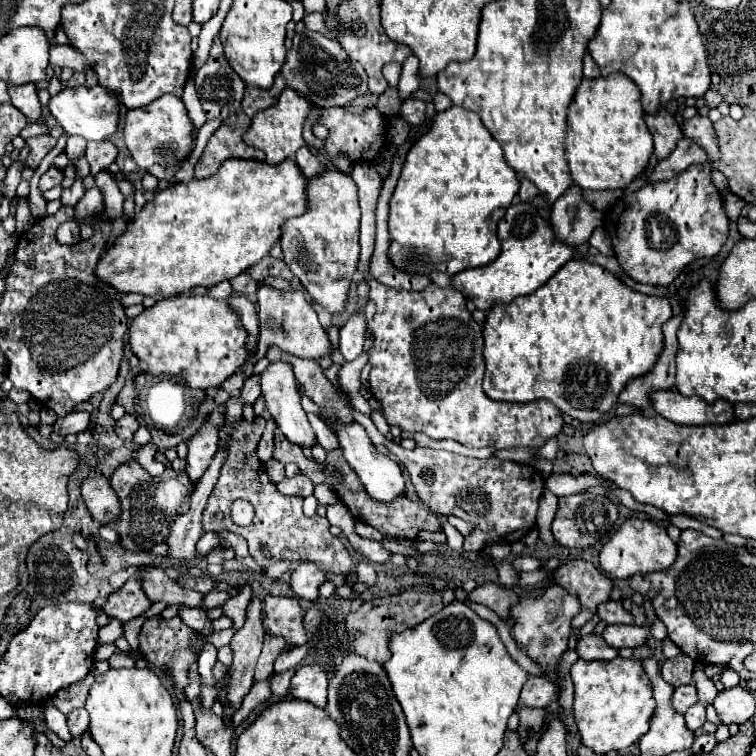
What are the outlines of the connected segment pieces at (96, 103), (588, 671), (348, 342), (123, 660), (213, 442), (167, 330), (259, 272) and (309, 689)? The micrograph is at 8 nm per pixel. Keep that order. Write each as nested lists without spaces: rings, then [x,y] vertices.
[[[64,87],[58,95],[50,97],[48,111],[54,115],[58,125],[66,131],[66,135],[80,135],[88,141],[104,141],[118,127],[118,101],[104,91],[104,87]]]
[[[616,657],[612,661],[578,659],[570,677],[574,683],[574,719],[582,745],[594,753],[622,751],[636,743],[648,731],[648,719],[656,707],[650,679],[640,661]]]
[[[356,311],[344,327],[340,327],[340,353],[344,355],[346,361],[352,361],[362,353],[364,333],[366,333],[366,321],[364,313],[360,311]]]
[[[116,653],[116,655],[112,655],[108,660],[110,668],[132,668],[136,665],[136,661],[132,659],[132,657],[128,657],[128,655],[124,655],[124,653]]]
[[[210,417],[204,419],[204,425],[198,429],[196,435],[188,439],[188,467],[186,473],[190,481],[198,481],[200,475],[206,471],[212,455],[218,451],[218,427],[210,423]]]
[[[176,295],[172,299],[162,299],[154,303],[150,309],[144,309],[138,317],[134,317],[128,327],[128,345],[150,375],[180,375],[194,389],[218,387],[240,365],[244,365],[248,357],[244,339],[246,331],[242,329],[242,323],[238,315],[234,315],[232,307],[226,301],[218,301],[208,295]]]
[[[266,255],[260,263],[252,265],[248,271],[246,271],[254,281],[262,281],[266,277],[282,277],[286,281],[292,279],[292,271],[286,267],[286,263],[282,259],[274,259],[270,255]]]
[[[318,663],[298,667],[290,681],[290,693],[296,699],[314,703],[316,707],[326,707],[326,687],[328,687],[328,675],[326,669]]]

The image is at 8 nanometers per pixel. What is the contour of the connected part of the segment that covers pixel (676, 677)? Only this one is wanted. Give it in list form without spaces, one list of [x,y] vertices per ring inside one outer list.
[[[680,653],[674,659],[666,659],[666,663],[662,665],[662,677],[664,681],[668,681],[674,687],[686,685],[692,679],[692,659],[688,659],[688,655]]]

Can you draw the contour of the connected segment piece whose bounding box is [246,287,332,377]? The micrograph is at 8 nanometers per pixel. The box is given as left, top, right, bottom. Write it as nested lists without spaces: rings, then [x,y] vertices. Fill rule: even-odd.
[[[270,287],[258,289],[258,321],[260,321],[260,337],[258,337],[258,349],[254,359],[250,359],[250,365],[246,369],[246,377],[252,371],[252,365],[266,355],[270,345],[278,345],[282,351],[296,355],[300,359],[322,359],[332,353],[332,343],[324,331],[324,327],[318,321],[316,311],[306,301],[304,291],[276,291]]]

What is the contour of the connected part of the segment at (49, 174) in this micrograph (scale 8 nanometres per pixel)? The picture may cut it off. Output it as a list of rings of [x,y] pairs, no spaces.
[[[54,165],[40,177],[40,185],[38,185],[38,189],[44,193],[44,191],[48,191],[48,189],[52,189],[54,185],[60,185],[62,183],[62,179],[64,179],[64,175],[62,175],[62,171],[60,169],[56,169]]]

